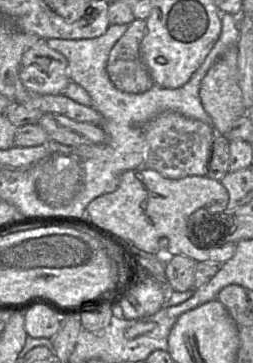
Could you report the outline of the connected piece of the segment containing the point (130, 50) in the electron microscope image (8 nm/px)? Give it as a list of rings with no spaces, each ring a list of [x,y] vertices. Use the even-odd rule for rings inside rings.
[[[135,19],[109,53],[106,71],[112,84],[122,92],[141,94],[155,85],[141,54],[145,34],[146,21]]]

